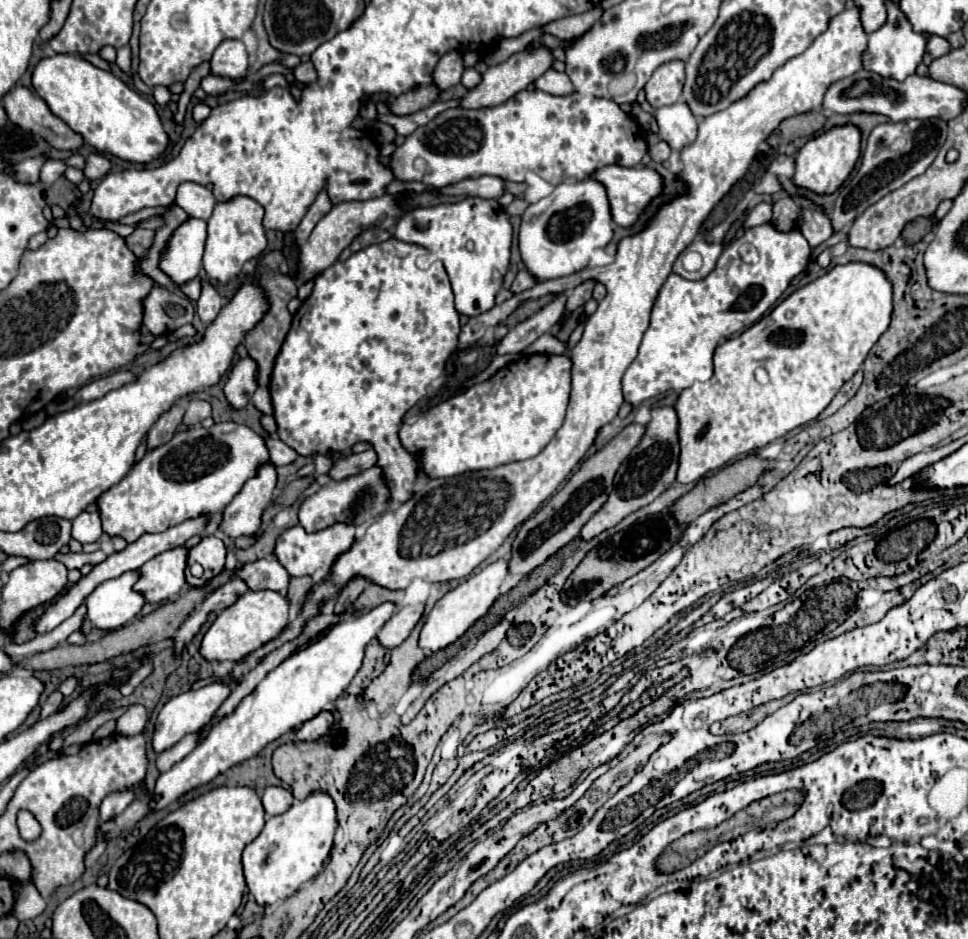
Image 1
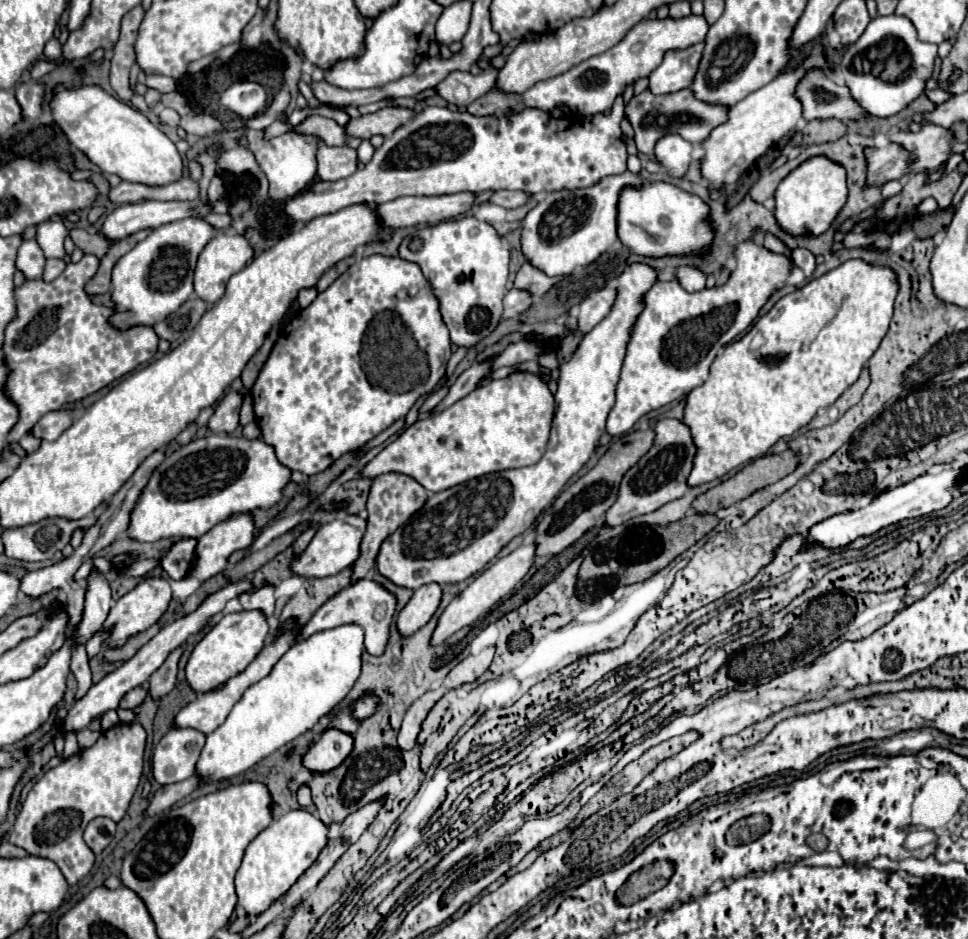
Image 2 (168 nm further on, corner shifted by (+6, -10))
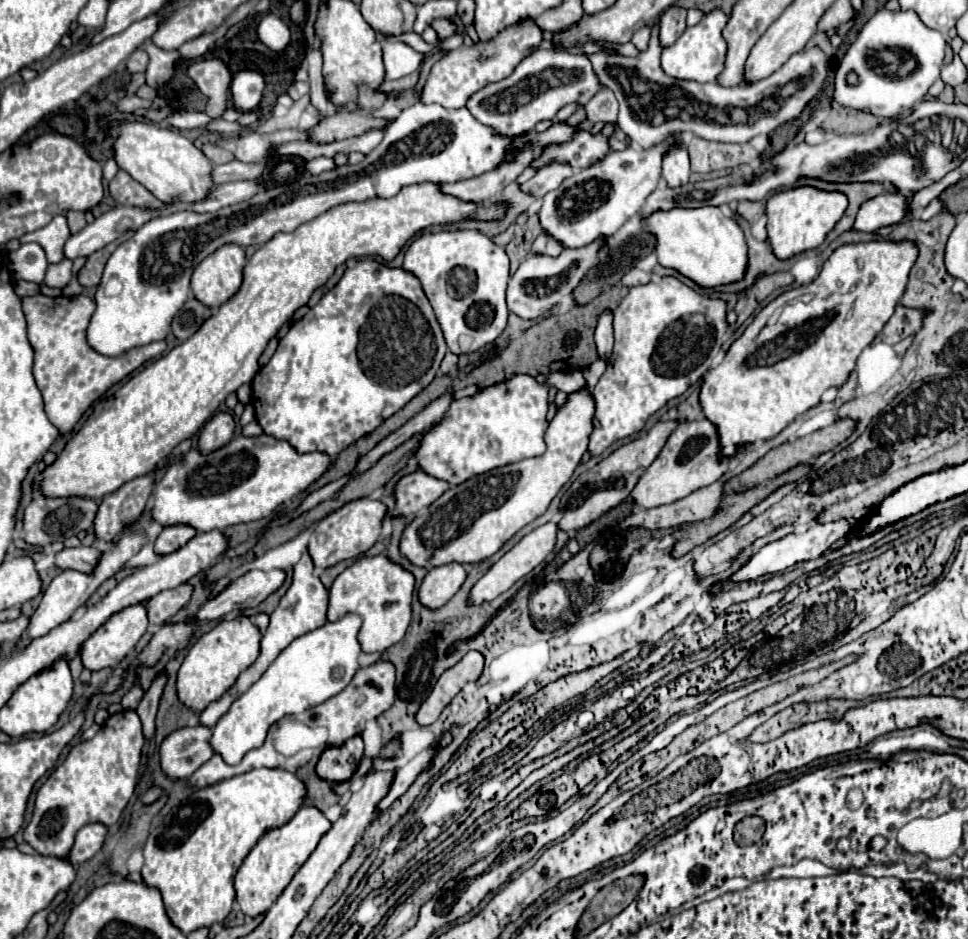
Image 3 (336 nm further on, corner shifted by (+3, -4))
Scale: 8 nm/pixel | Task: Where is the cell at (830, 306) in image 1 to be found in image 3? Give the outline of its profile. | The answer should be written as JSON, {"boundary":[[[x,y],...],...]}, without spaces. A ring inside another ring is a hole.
{"boundary":[[[877,240],[839,246],[813,282],[783,292],[753,318],[745,332],[731,344],[723,362],[705,374],[701,384],[701,410],[717,428],[721,458],[735,456],[741,446],[775,438],[797,416],[817,406],[825,390],[847,382],[863,348],[873,342],[895,312],[915,258],[917,250],[913,242],[895,244]]]}

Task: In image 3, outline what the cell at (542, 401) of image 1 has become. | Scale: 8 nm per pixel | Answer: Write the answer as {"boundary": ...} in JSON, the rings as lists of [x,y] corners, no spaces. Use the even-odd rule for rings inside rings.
{"boundary":[[[559,370],[553,372],[549,376],[549,380],[545,384],[539,384],[533,376],[529,374],[513,374],[507,380],[495,382],[491,386],[481,388],[477,394],[467,396],[467,398],[459,398],[455,400],[449,410],[443,414],[443,418],[423,434],[423,438],[419,440],[419,448],[415,450],[413,458],[417,460],[419,468],[423,472],[427,472],[433,478],[445,480],[451,486],[457,486],[459,482],[465,482],[471,476],[483,474],[487,470],[511,464],[511,462],[519,462],[523,458],[533,458],[533,456],[541,456],[545,452],[545,430],[549,426],[547,420],[548,412],[548,394],[551,387],[557,390],[563,390],[565,394],[569,394],[571,390],[579,390],[585,386],[585,378],[579,370]]]}

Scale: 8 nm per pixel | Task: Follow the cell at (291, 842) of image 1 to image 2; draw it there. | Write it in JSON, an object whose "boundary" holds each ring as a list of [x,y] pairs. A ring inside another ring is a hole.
{"boundary":[[[292,810],[284,814],[282,818],[274,820],[266,830],[262,830],[246,848],[242,866],[238,868],[236,874],[236,894],[238,894],[238,904],[246,910],[248,916],[258,916],[268,906],[280,898],[304,870],[310,868],[310,864],[318,858],[320,850],[328,842],[328,828],[326,824],[310,814],[308,810]]]}

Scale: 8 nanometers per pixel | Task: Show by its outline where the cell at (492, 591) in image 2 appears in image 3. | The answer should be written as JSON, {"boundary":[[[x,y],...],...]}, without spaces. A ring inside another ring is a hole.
{"boundary":[[[553,522],[549,524],[543,524],[539,528],[535,528],[531,534],[523,536],[509,552],[505,552],[489,570],[485,576],[479,578],[479,582],[471,588],[469,592],[469,598],[467,598],[467,604],[469,606],[479,606],[483,602],[489,602],[489,600],[495,600],[499,594],[507,592],[519,578],[523,578],[525,574],[529,574],[555,546],[555,538],[557,538],[557,526]]]}

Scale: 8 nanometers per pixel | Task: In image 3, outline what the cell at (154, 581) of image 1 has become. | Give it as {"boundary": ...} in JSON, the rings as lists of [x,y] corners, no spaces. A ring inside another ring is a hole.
{"boundary":[[[137,602],[133,606],[127,606],[123,610],[119,610],[117,614],[113,614],[85,644],[83,644],[83,666],[89,670],[101,670],[107,666],[117,666],[139,642],[139,638],[145,634],[147,630],[147,602]]]}

